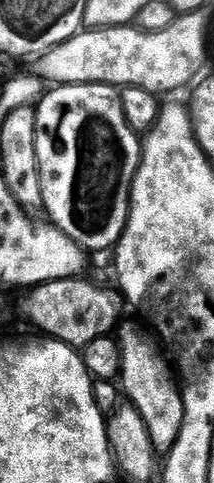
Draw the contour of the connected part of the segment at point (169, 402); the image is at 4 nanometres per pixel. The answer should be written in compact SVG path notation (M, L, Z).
M131 325L120 327L119 335L117 334L119 350L117 377L119 381L123 380L122 396L141 415L156 450L167 451L177 439L179 427L183 422L183 395L164 354L157 348L156 342L148 337Z

